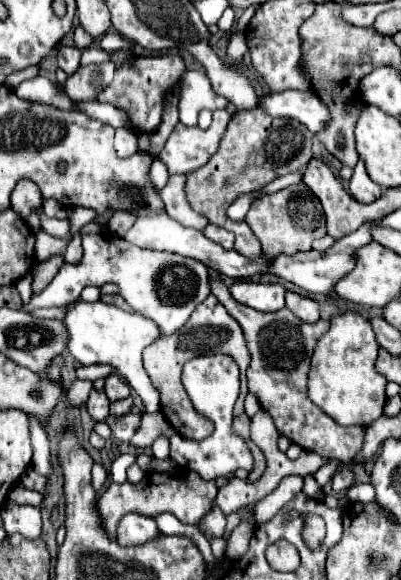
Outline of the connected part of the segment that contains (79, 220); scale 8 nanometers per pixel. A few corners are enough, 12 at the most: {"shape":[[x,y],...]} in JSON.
{"shape":[[76,206],[68,220],[76,234],[84,224],[96,220],[96,210]]}

